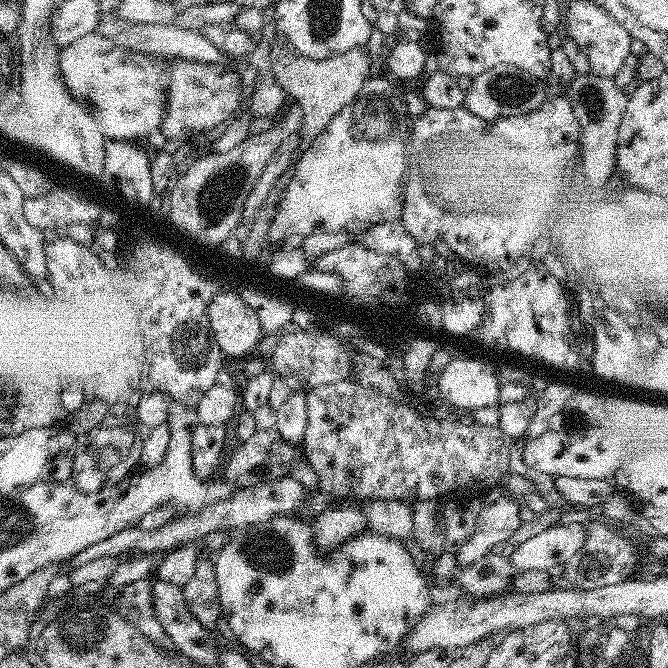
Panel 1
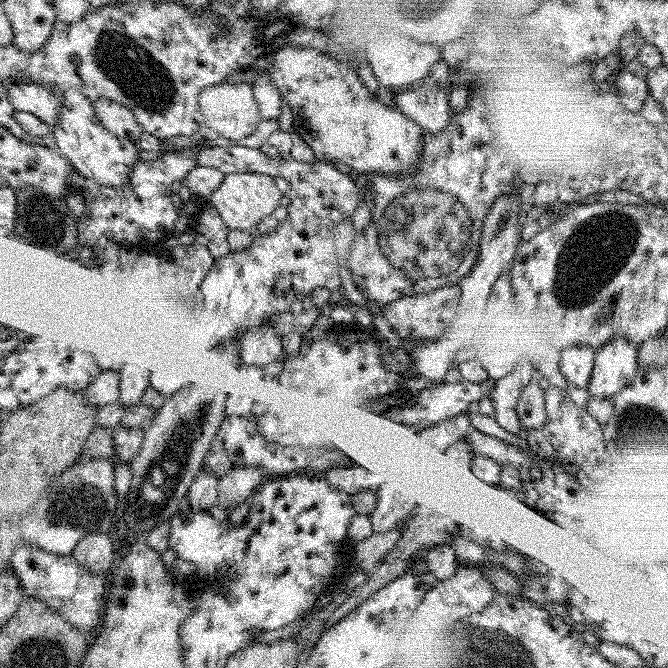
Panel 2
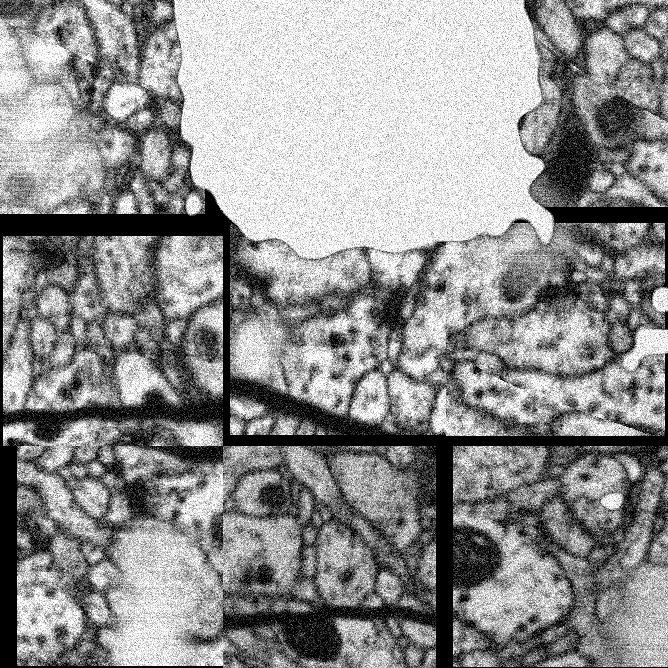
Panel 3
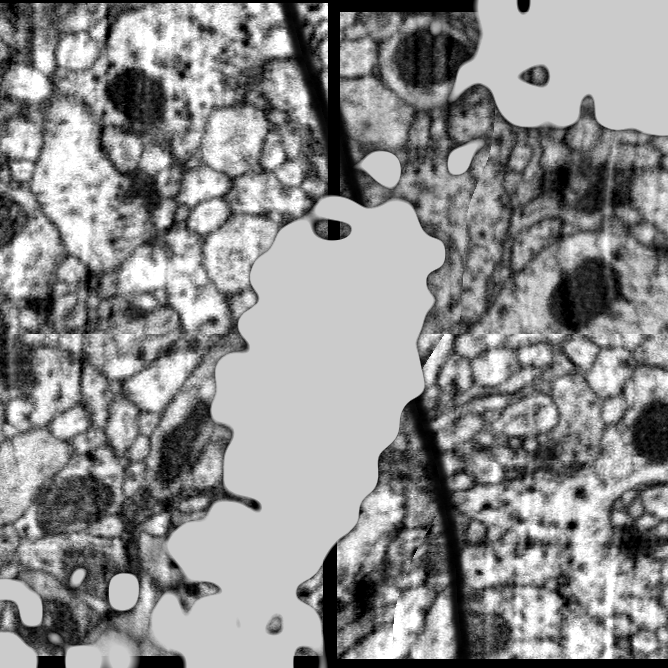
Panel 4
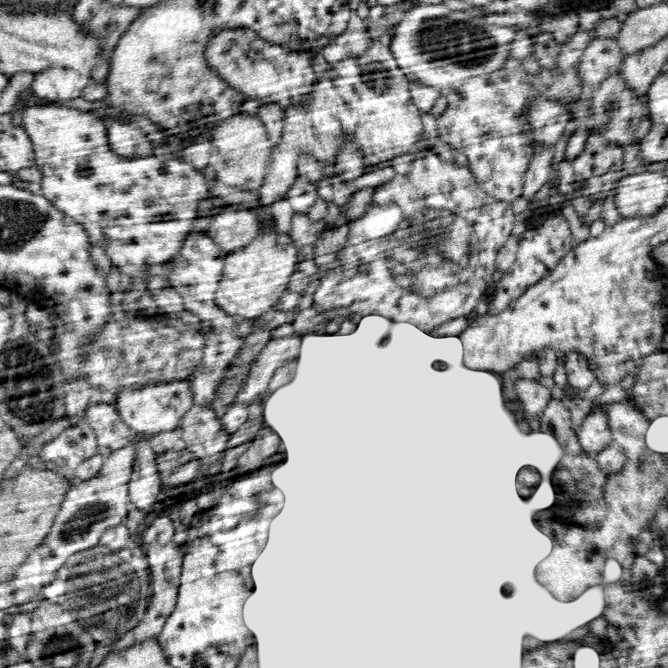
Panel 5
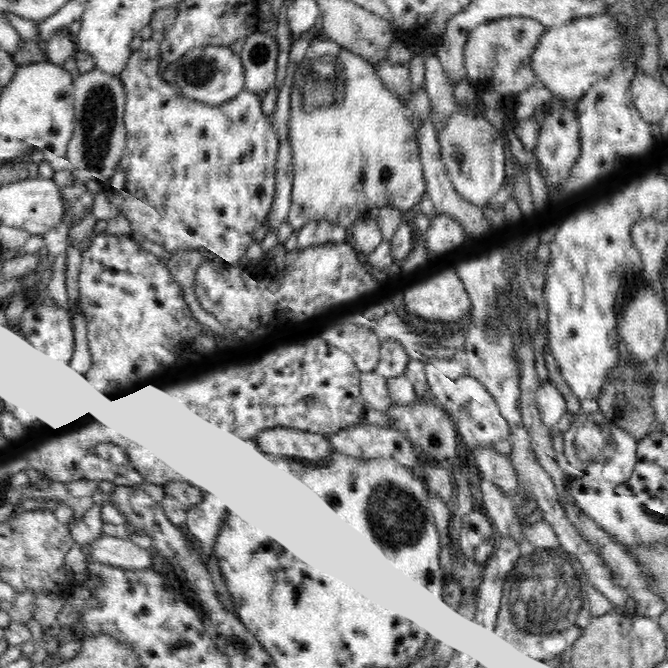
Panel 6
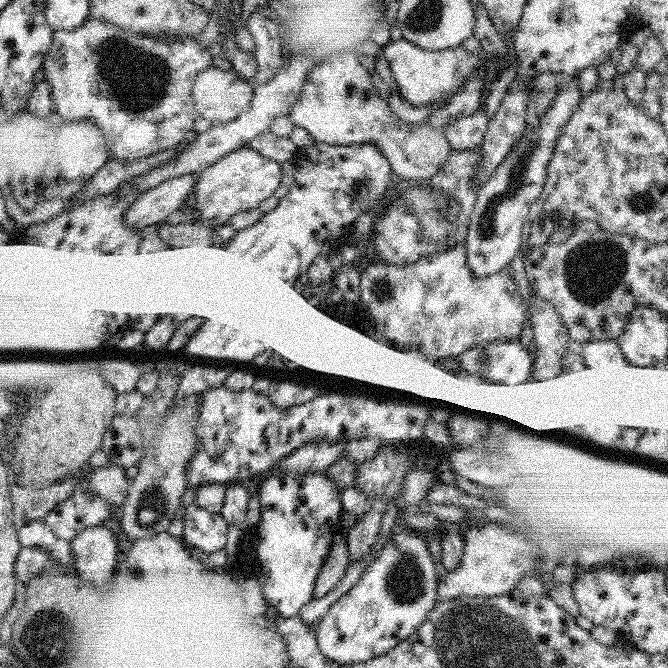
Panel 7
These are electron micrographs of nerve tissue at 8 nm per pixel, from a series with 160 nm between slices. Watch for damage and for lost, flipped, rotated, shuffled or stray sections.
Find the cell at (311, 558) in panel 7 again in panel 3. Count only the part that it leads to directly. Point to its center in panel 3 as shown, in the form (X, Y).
(596, 485)

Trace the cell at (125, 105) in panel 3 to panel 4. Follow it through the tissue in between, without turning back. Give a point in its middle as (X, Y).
(494, 368)

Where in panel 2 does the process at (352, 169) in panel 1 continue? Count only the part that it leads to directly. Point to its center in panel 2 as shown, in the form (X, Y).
(397, 61)

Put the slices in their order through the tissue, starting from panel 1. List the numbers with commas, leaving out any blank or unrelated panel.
1, 6, 5, 4, 2, 7, 3

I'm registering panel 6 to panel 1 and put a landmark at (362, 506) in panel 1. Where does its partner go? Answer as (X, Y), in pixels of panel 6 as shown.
(299, 456)

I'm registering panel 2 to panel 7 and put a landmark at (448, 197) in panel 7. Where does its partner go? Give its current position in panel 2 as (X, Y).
(440, 206)

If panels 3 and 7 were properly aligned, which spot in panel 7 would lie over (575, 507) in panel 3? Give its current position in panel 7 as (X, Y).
(305, 536)

